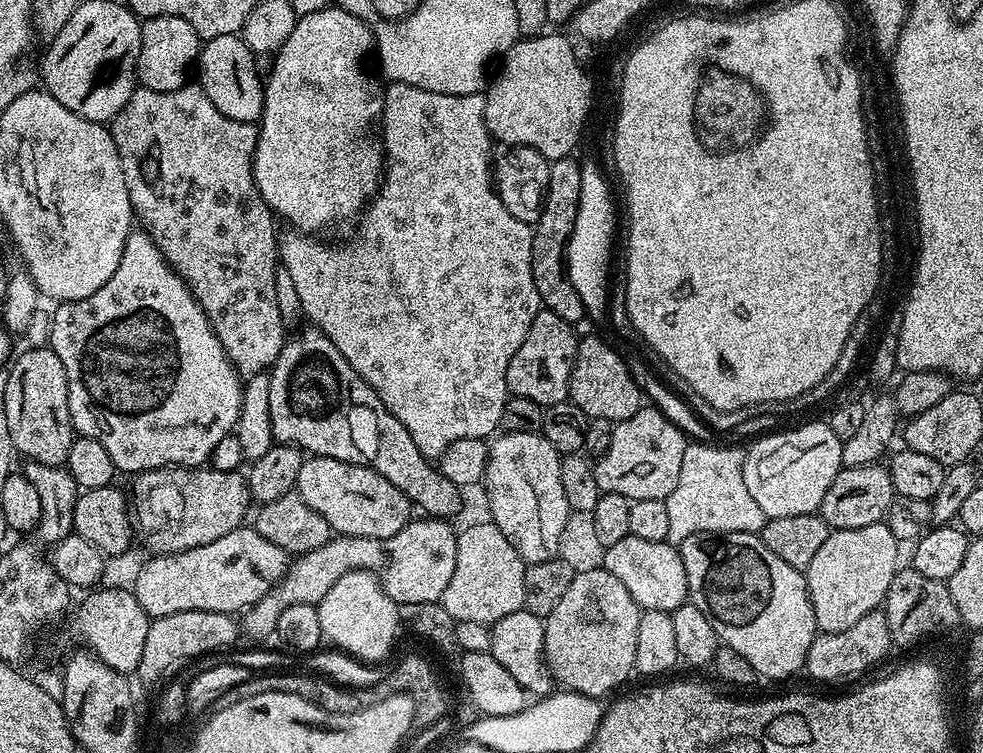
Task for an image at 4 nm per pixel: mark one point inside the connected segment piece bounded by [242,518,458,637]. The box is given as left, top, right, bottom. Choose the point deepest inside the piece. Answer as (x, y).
(414, 566)

